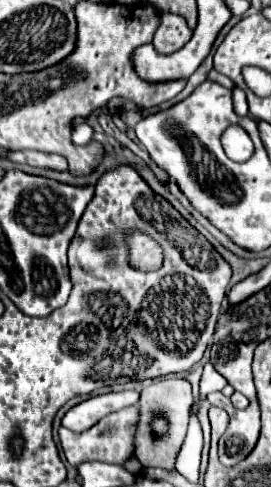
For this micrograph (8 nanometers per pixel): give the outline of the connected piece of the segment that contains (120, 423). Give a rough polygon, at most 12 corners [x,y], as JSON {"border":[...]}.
{"border":[[138,406],[104,416],[84,432],[60,428],[72,466],[122,464],[134,452]]}

